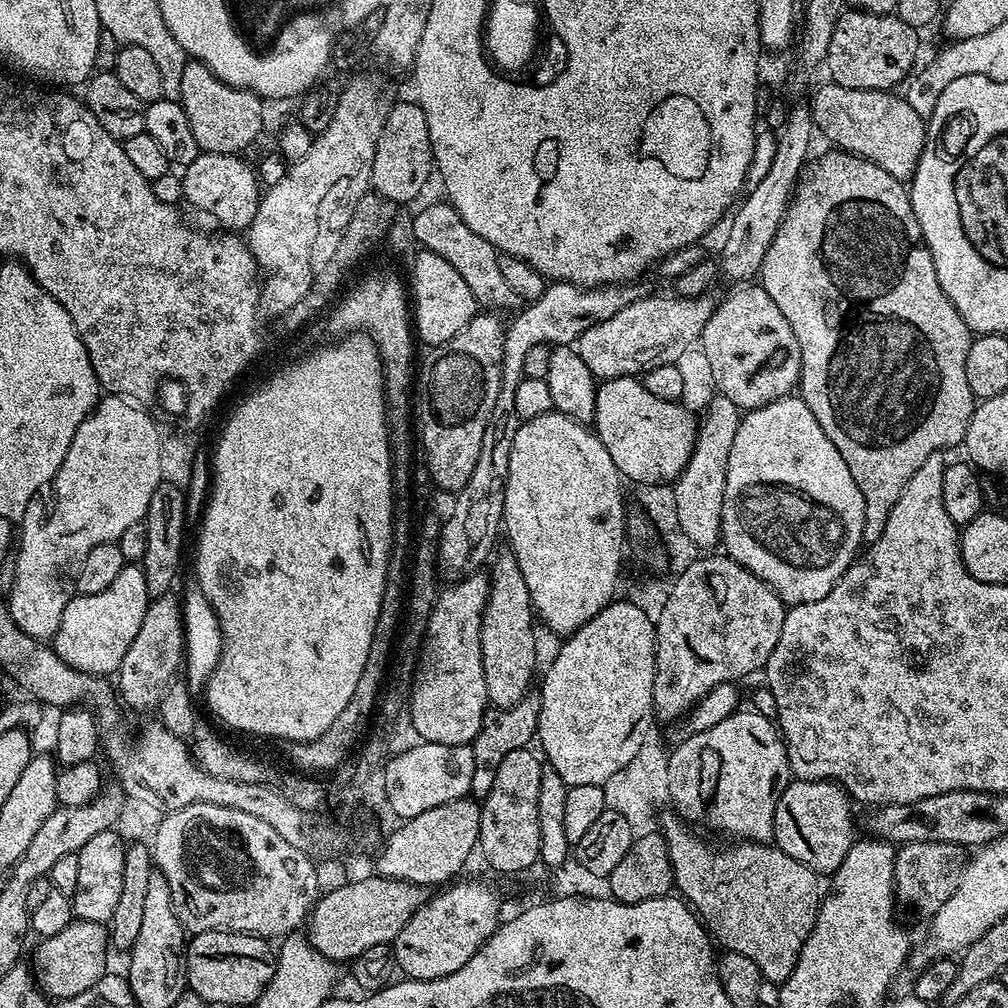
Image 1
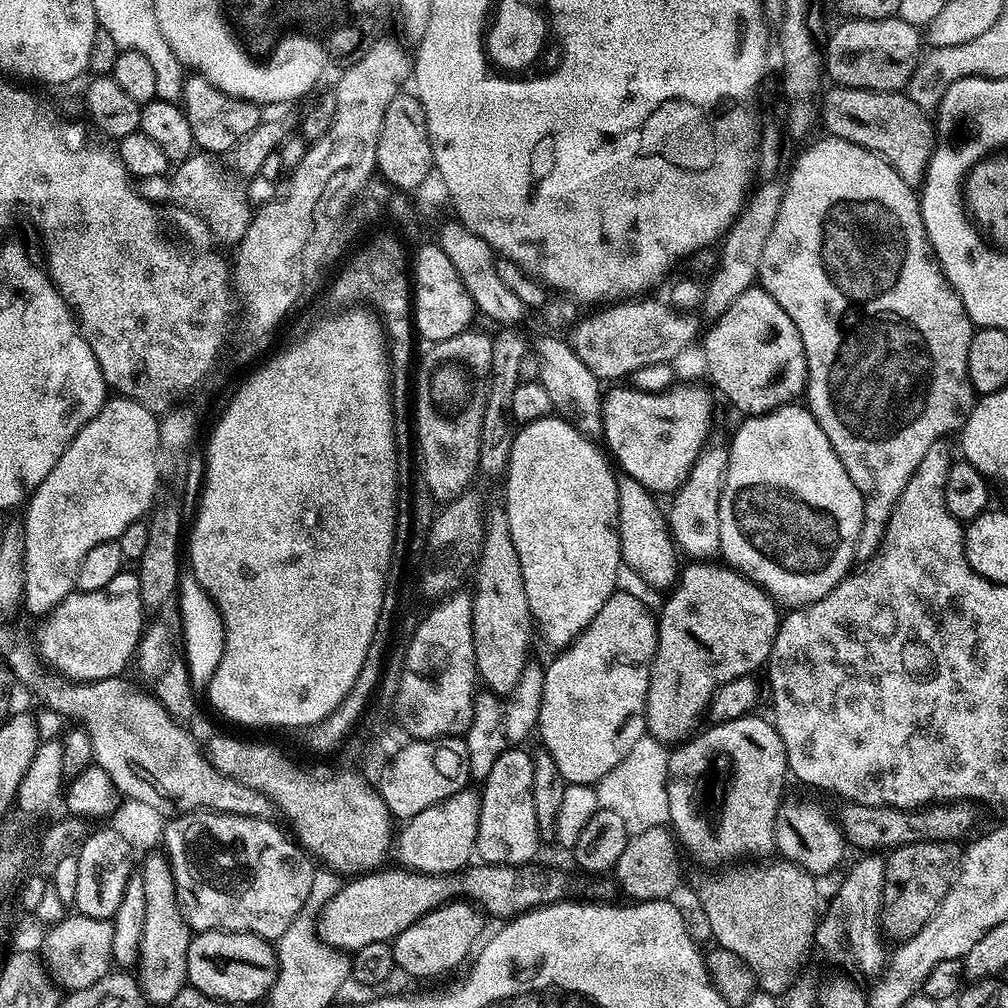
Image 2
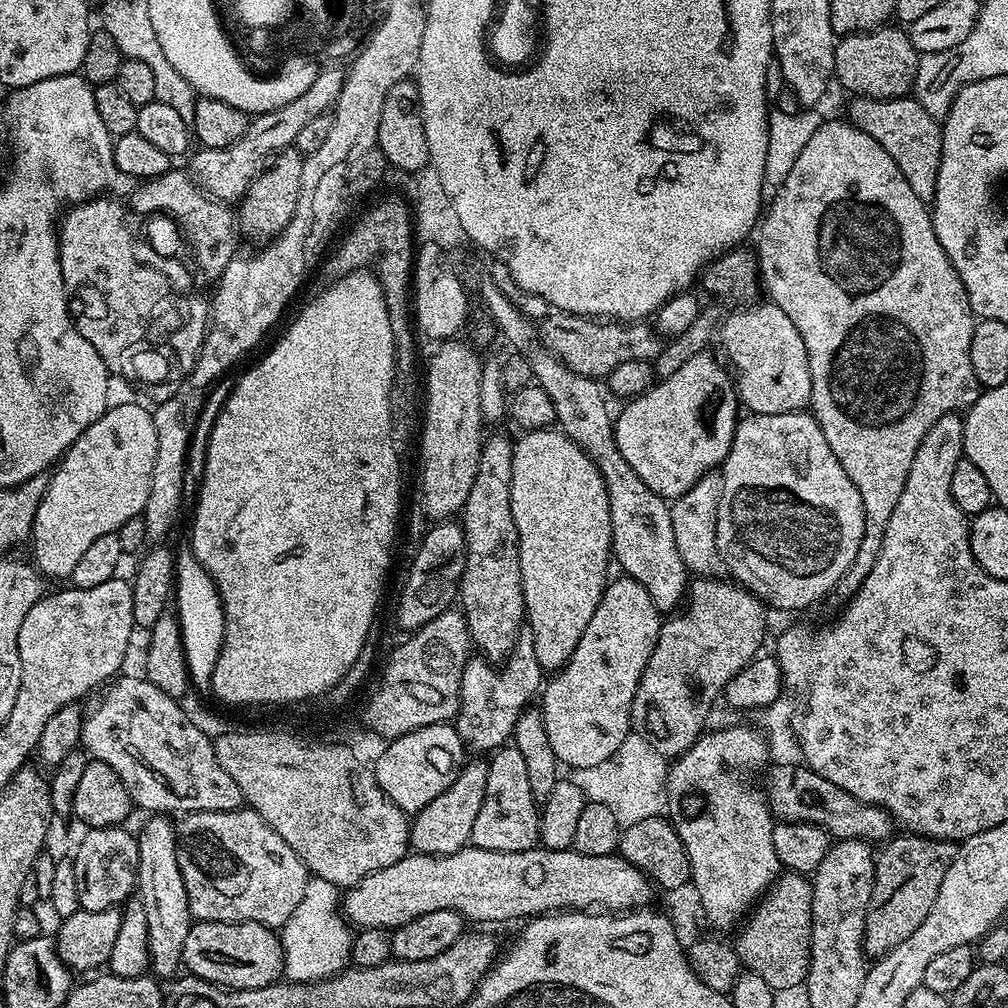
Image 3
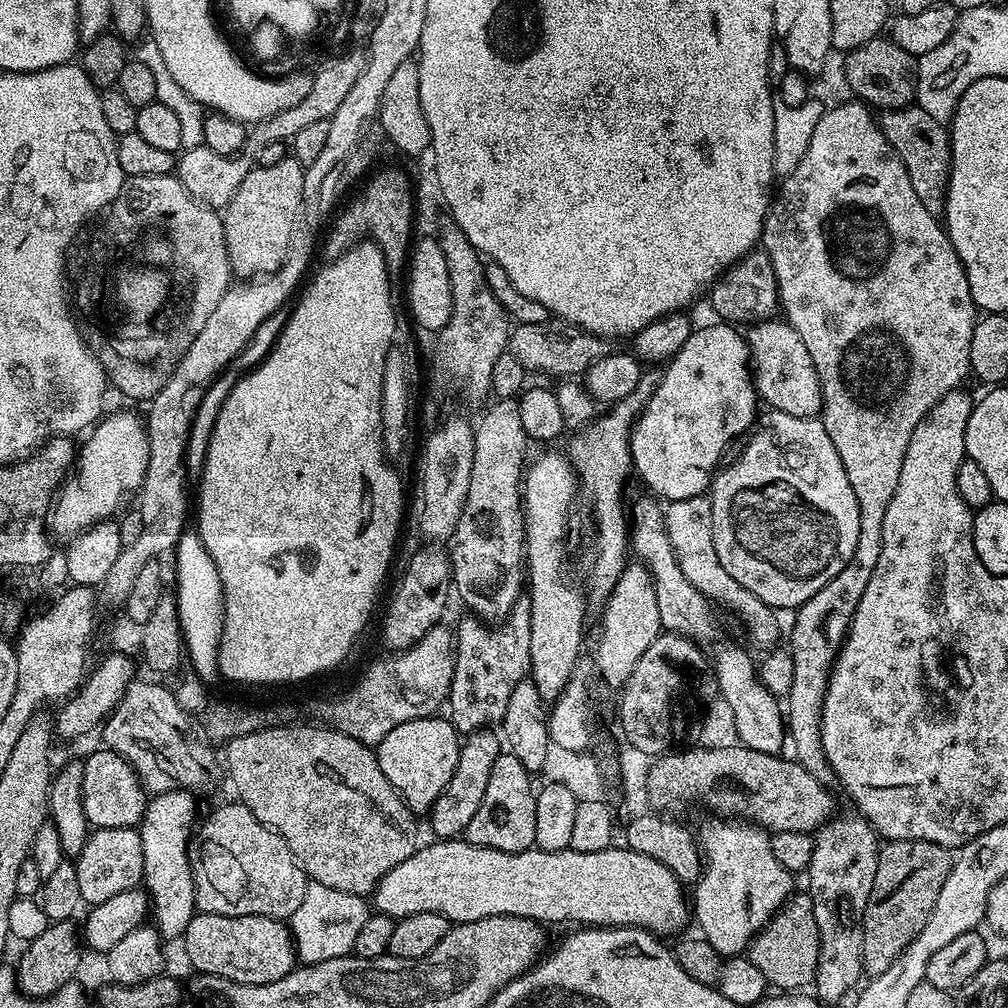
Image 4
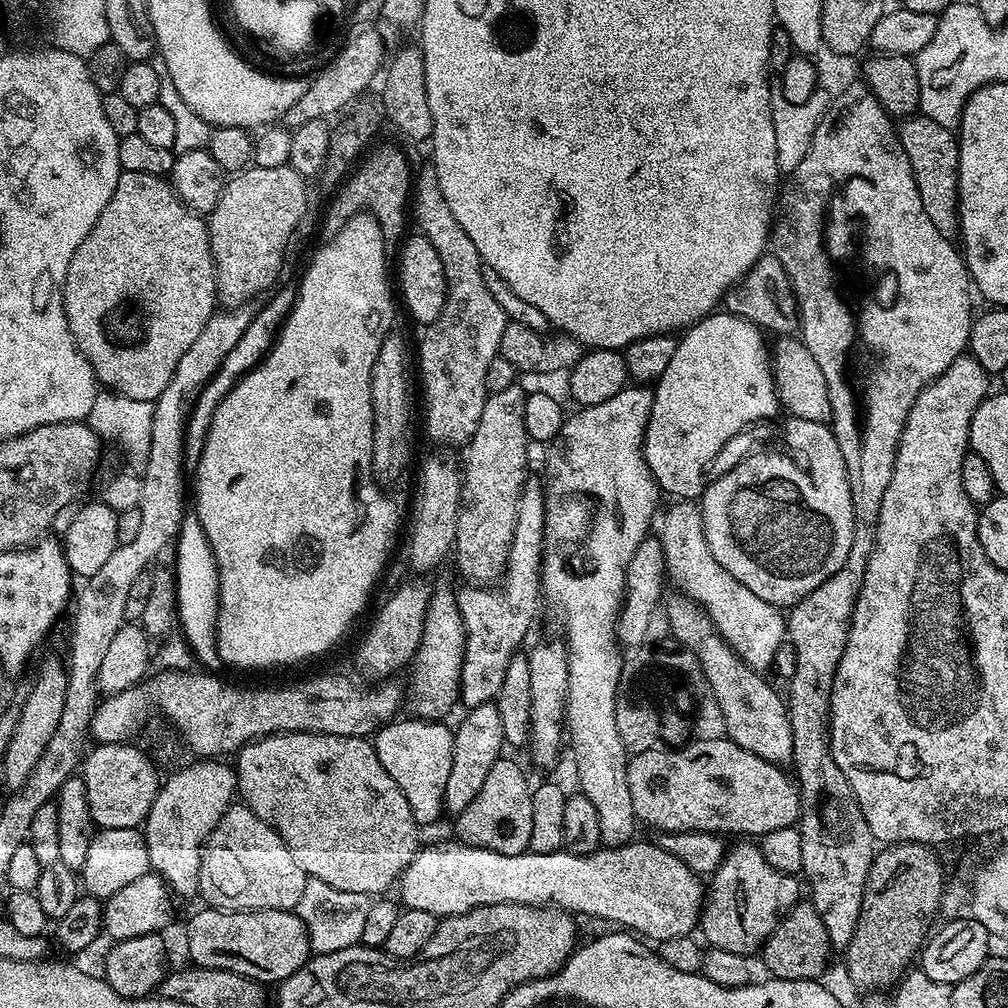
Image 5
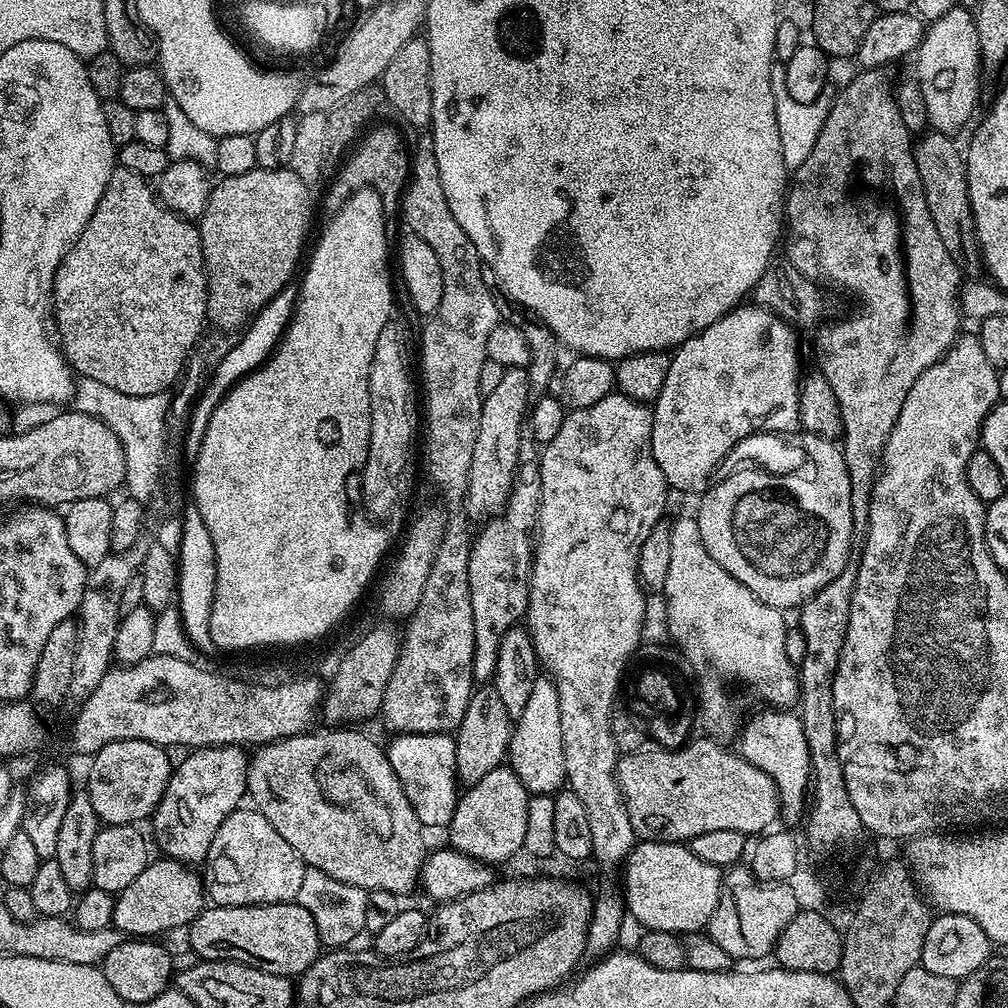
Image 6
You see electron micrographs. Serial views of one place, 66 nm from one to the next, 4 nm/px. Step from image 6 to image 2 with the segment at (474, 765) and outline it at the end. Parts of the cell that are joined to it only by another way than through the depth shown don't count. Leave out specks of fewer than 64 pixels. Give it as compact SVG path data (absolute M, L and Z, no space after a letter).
M469 786L458 794L450 794L450 798L430 806L430 810L422 810L422 814L403 821L404 829L401 832L399 829L394 844L394 852L400 855L399 863L403 867L441 876L458 872L473 859L480 817L480 792L474 788Z

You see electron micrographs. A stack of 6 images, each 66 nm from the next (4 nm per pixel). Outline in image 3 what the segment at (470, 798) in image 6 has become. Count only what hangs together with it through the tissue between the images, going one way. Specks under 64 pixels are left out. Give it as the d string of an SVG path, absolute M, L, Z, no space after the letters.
M514 746L498 748L488 760L486 798L482 798L482 810L478 810L478 819L474 822L471 847L499 852L525 852L537 847L539 839L538 801L530 790L526 761Z

